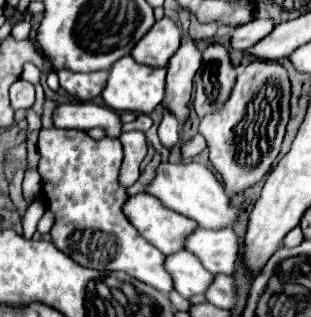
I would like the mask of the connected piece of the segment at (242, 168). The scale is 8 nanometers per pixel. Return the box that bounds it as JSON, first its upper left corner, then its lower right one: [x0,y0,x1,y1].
[200,59,292,195]

